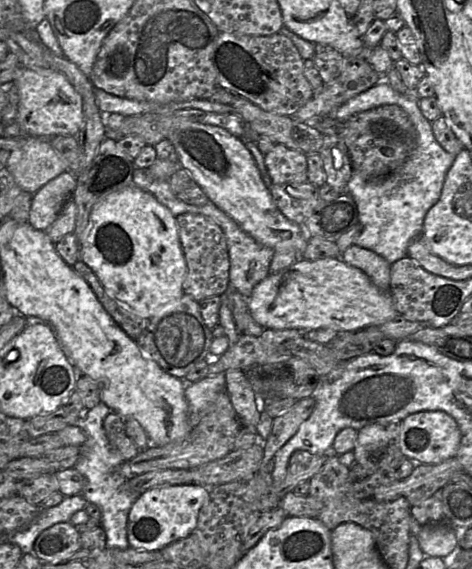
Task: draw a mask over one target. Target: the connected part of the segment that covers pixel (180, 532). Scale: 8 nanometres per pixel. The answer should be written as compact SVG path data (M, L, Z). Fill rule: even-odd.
M199 484L155 486L134 501L127 521L127 538L131 548L160 551L169 544L188 537L196 528L198 515L208 495L208 487Z

